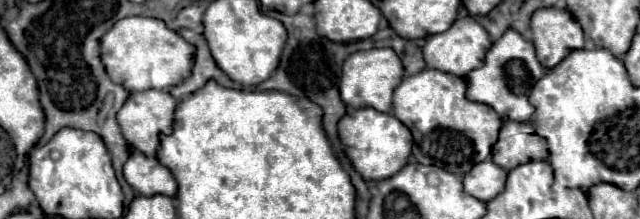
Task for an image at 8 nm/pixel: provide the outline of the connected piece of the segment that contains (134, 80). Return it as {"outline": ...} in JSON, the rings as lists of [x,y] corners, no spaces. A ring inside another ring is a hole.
{"outline":[[[124,17],[116,21],[100,39],[100,47],[108,77],[128,91],[170,89],[190,75],[196,61],[196,47],[154,17]]]}

